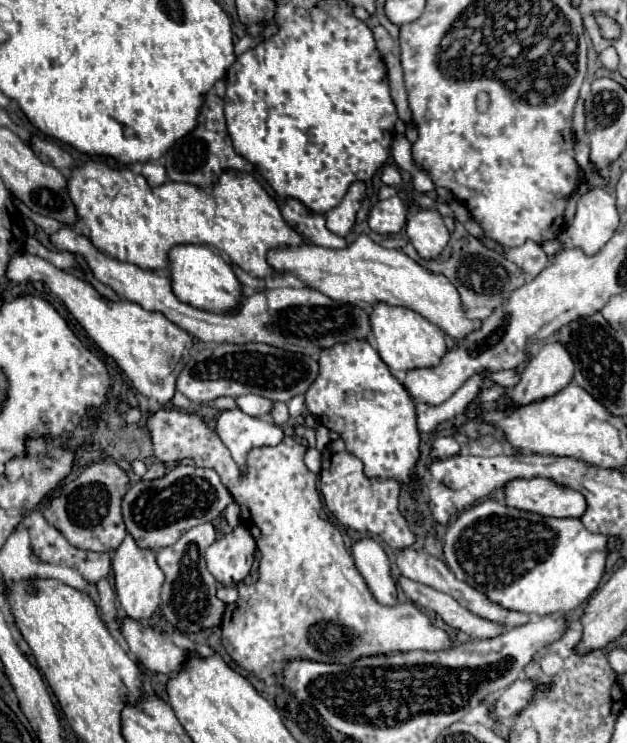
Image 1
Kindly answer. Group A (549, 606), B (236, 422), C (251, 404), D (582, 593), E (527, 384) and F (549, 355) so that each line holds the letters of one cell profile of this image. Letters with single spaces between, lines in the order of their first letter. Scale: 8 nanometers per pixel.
A D
B
C
E F

